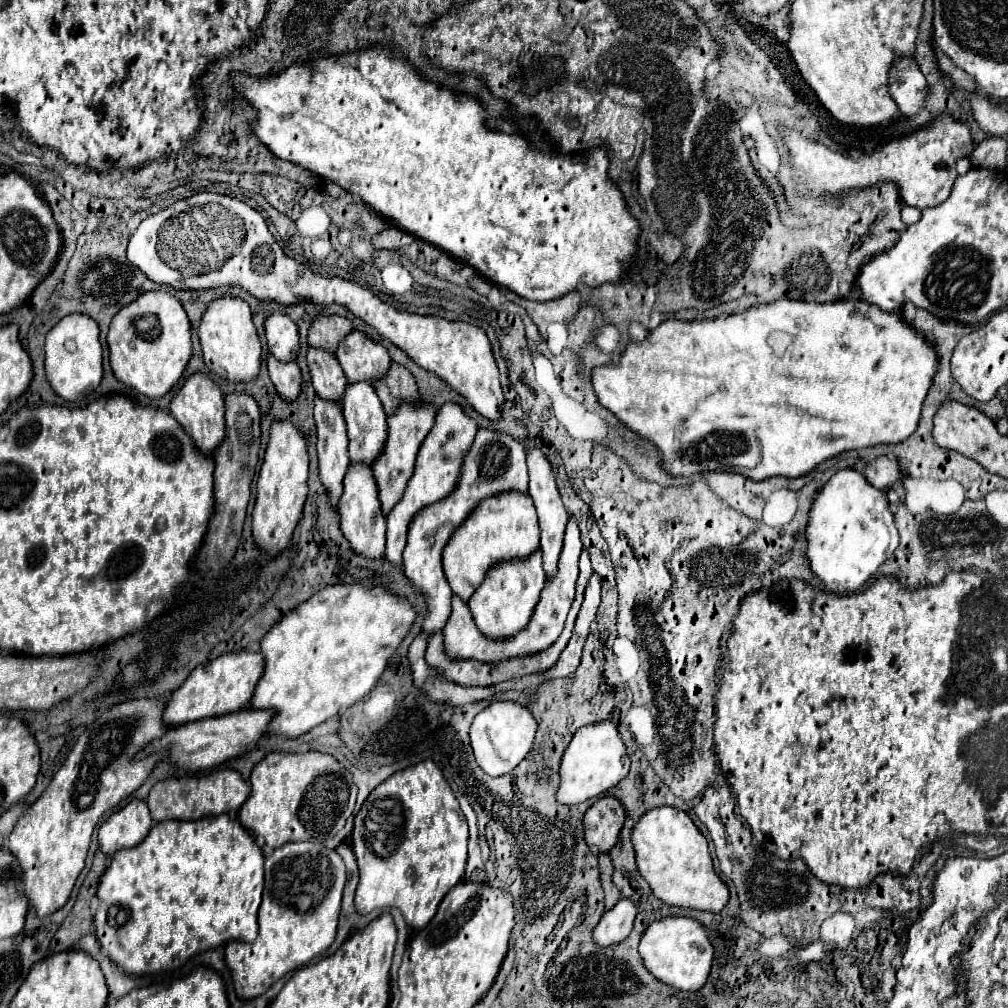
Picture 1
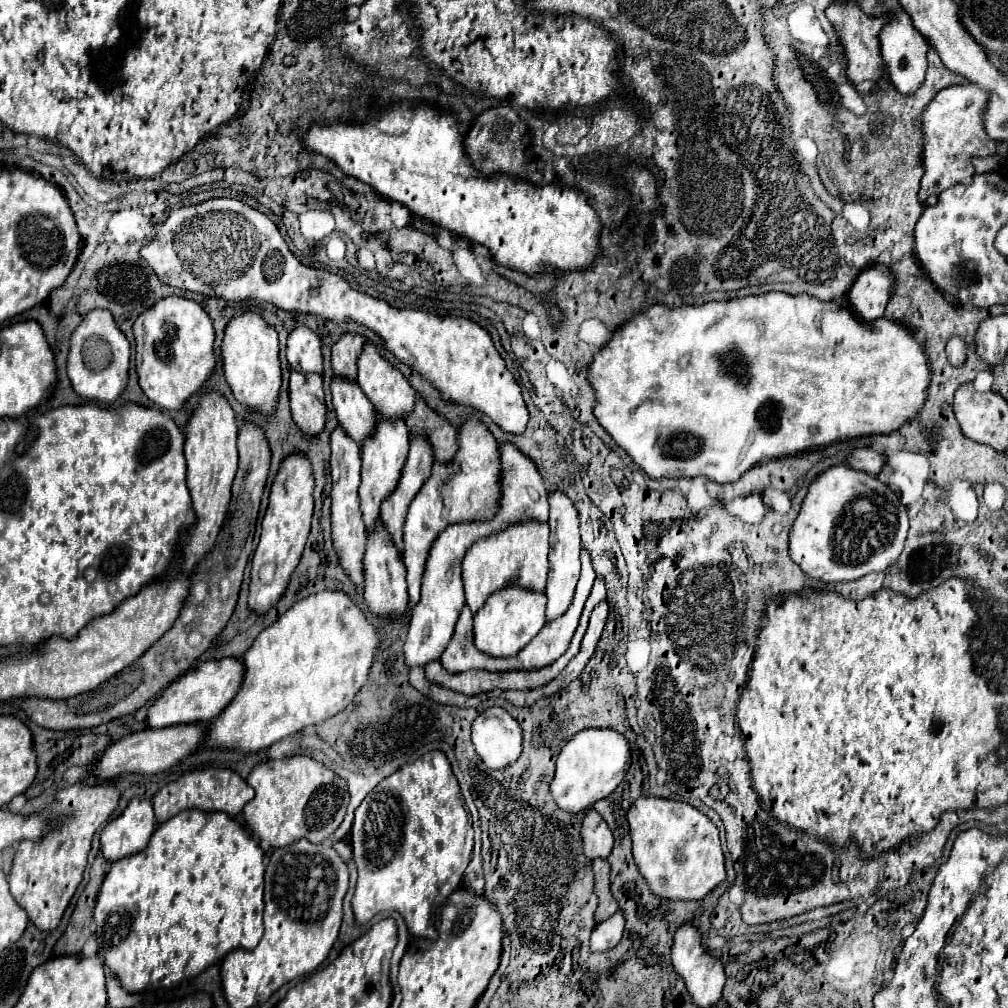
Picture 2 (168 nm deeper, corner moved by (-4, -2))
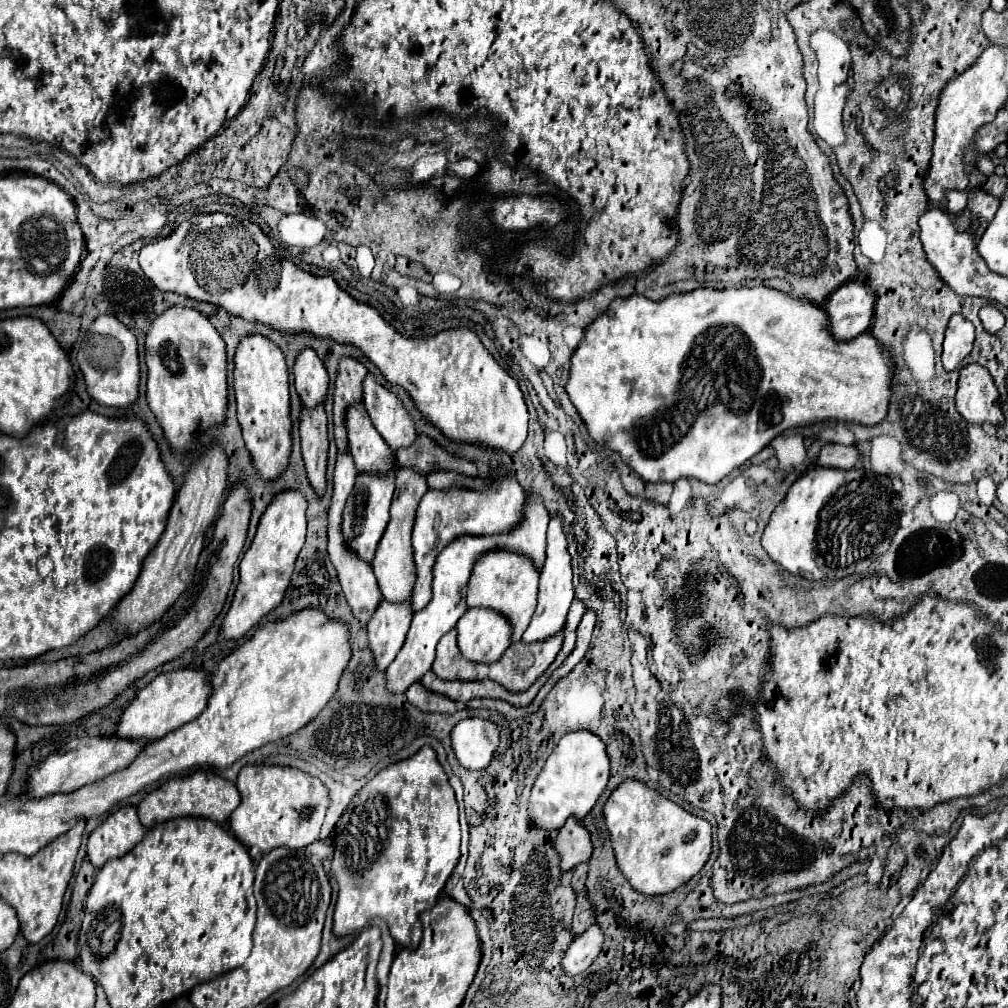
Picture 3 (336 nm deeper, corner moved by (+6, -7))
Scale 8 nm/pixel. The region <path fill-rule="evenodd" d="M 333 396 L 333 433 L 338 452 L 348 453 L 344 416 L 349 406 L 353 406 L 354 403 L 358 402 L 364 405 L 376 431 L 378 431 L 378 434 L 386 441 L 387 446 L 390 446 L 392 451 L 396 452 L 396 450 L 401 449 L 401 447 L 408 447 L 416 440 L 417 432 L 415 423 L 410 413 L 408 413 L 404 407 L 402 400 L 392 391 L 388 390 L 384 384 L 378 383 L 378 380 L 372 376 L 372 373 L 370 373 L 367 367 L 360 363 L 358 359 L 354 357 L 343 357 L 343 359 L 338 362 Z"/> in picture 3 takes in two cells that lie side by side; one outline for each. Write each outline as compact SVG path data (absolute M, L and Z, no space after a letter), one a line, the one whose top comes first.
M343 357L337 366L337 377L334 381L334 401L332 411L334 439L338 452L348 453L348 442L344 428L344 416L349 406L362 400L362 383L366 378L367 367L354 357Z
M367 373L362 383L362 400L378 434L392 451L408 447L416 440L417 432L412 416L402 400L384 384Z

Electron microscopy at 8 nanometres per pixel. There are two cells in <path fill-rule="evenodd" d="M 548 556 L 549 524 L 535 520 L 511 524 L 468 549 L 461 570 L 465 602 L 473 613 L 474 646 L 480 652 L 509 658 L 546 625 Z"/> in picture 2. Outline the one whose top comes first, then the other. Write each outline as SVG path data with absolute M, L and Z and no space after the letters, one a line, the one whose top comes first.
M530 520L511 524L501 532L478 540L466 552L461 564L465 602L472 613L478 612L488 598L509 586L545 593L549 571L549 524Z
M520 586L495 592L478 612L473 613L474 646L495 658L516 655L546 625L546 603L545 593L531 592Z

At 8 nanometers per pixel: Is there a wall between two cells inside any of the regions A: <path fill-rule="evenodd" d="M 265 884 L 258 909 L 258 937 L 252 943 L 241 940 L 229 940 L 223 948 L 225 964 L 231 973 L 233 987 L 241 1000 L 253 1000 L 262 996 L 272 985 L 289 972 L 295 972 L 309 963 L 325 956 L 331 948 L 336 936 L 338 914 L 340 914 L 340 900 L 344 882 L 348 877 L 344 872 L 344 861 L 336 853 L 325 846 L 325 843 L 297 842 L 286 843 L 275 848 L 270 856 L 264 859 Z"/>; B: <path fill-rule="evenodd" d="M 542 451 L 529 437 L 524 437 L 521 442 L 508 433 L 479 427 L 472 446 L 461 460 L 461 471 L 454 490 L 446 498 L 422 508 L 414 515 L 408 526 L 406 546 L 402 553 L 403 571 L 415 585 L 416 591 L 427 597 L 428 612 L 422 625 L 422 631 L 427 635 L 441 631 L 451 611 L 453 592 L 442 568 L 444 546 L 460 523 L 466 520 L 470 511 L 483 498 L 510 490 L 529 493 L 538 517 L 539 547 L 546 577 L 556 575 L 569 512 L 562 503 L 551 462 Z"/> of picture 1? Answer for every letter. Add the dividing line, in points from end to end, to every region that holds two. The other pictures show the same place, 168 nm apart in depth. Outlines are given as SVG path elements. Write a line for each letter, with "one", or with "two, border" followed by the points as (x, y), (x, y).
A: one
B: two, border (522, 442), (528, 476), (528, 492)

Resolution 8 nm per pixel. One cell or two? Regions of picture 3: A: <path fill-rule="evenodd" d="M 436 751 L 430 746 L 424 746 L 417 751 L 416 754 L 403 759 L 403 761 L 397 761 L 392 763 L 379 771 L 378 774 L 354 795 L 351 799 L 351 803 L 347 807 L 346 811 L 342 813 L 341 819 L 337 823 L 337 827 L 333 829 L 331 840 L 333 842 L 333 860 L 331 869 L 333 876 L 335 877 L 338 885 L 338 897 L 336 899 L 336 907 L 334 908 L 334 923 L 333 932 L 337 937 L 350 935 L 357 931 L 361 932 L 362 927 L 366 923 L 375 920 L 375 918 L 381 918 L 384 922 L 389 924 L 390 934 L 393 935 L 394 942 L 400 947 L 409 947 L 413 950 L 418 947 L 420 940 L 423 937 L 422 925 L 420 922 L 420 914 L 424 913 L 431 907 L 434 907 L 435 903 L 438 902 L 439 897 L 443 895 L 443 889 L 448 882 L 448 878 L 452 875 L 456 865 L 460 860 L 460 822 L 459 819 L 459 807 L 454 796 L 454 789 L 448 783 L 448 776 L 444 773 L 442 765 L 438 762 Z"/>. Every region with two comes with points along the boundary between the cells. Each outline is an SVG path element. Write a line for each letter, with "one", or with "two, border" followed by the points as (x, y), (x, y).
A: one

